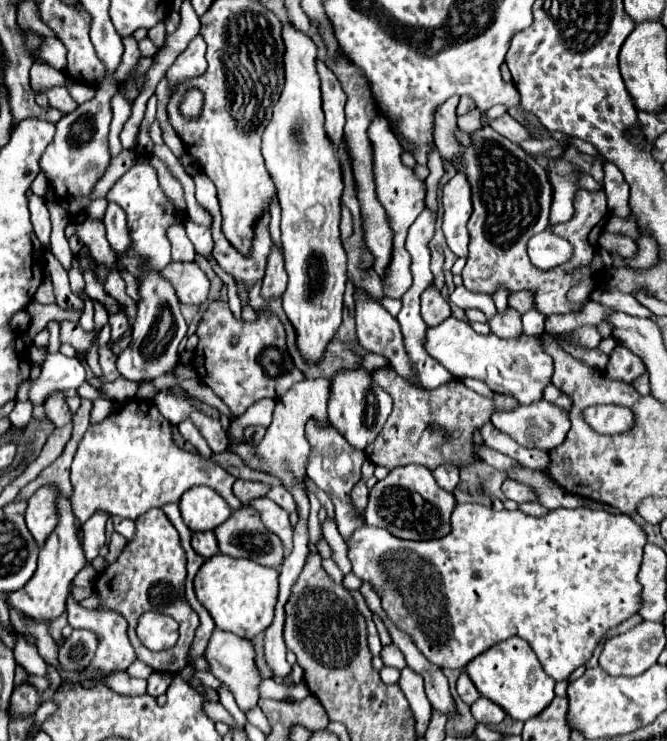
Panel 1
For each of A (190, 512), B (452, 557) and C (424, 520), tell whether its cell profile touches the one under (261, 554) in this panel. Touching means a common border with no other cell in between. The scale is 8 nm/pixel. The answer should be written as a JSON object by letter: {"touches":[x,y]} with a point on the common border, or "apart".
{"A":{"touches":[223,522]},"B":"apart","C":"apart"}

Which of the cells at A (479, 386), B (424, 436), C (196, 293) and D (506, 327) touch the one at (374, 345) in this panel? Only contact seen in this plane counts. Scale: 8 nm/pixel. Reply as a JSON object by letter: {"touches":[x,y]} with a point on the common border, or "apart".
{"A":"apart","B":{"touches":[401,374]},"C":"apart","D":"apart"}

